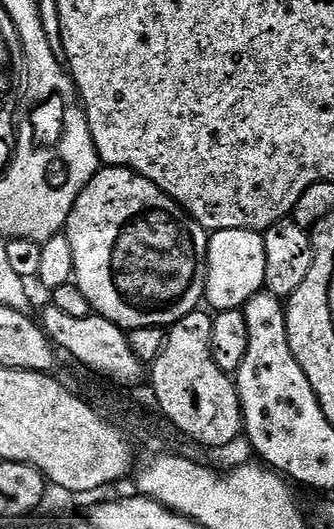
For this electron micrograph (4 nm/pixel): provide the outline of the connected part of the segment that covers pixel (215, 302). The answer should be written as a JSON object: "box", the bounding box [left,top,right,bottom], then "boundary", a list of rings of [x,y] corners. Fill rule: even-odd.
{"box":[204,230,267,313],"boundary":[[[219,230],[212,233],[205,259],[204,303],[209,303],[208,307],[214,313],[244,309],[245,303],[265,288],[266,264],[267,252],[262,233],[251,230]]]}

